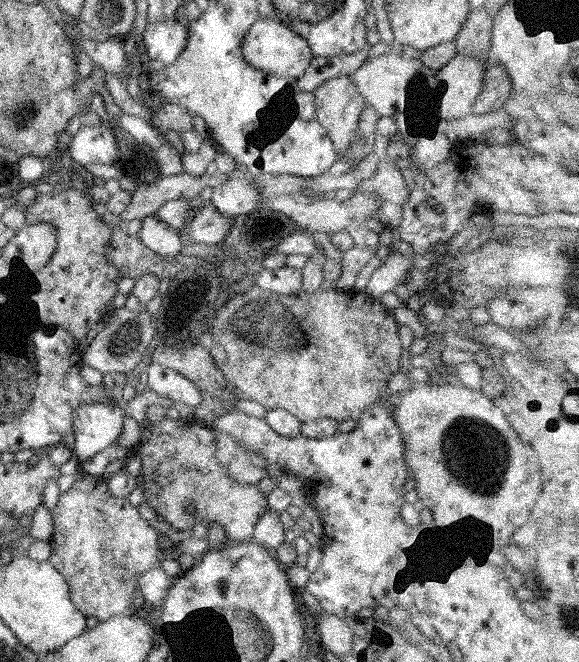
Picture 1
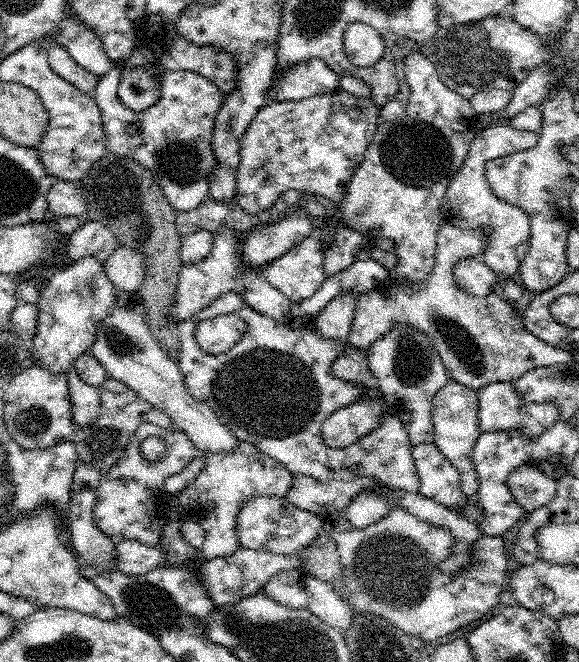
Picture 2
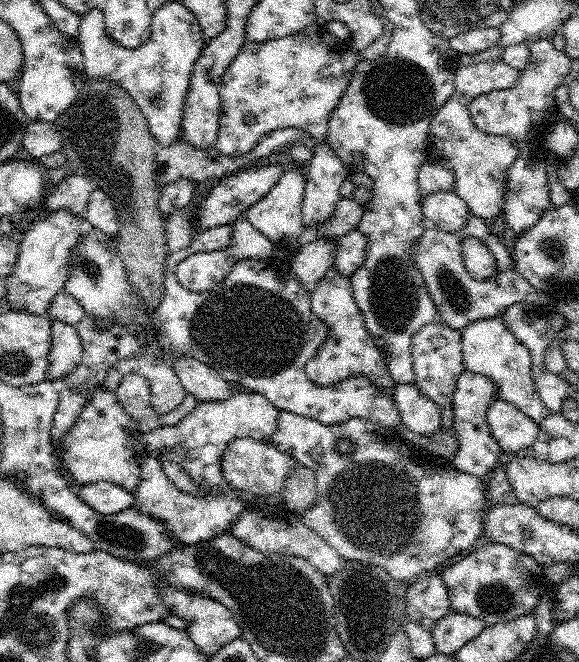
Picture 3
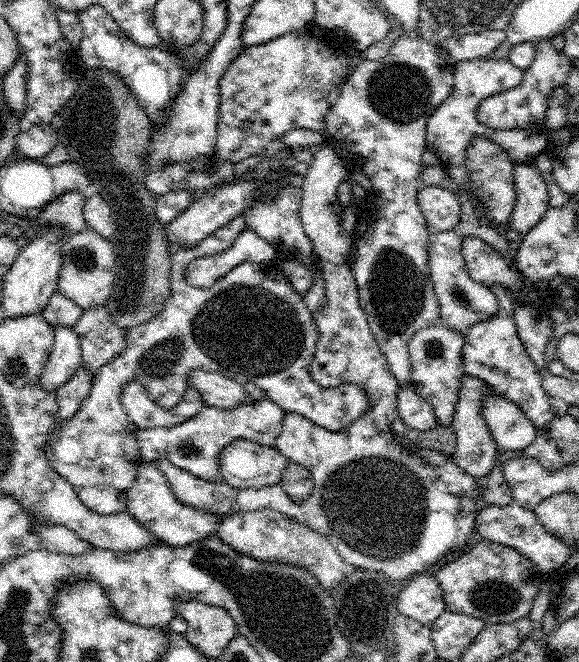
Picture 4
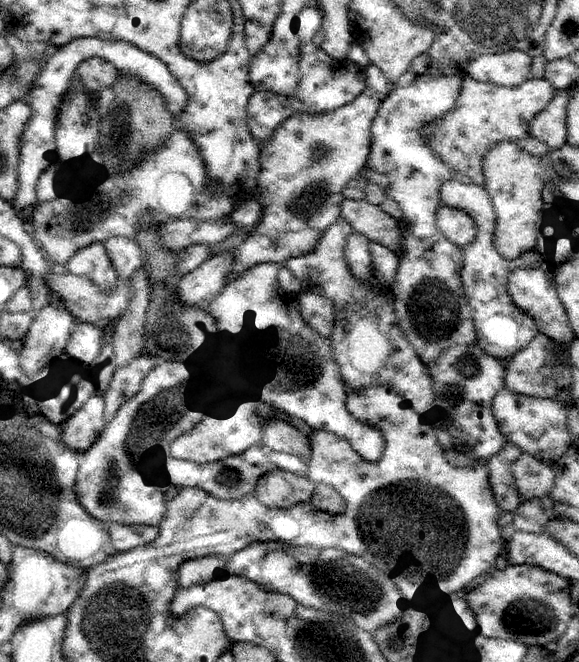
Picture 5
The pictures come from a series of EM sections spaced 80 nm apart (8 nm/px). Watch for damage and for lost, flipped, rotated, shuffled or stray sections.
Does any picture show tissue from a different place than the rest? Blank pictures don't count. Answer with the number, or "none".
1

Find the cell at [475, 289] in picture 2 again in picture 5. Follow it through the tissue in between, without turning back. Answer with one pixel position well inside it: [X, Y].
[458, 227]

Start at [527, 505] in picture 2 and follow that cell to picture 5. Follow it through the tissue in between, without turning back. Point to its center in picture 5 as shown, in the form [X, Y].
[540, 426]

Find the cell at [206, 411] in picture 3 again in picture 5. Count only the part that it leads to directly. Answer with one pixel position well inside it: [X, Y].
[235, 477]

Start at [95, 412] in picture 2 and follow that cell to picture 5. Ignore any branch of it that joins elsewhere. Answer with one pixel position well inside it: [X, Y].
[81, 433]

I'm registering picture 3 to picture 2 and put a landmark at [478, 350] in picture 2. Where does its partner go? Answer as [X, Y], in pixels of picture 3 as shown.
[459, 288]

